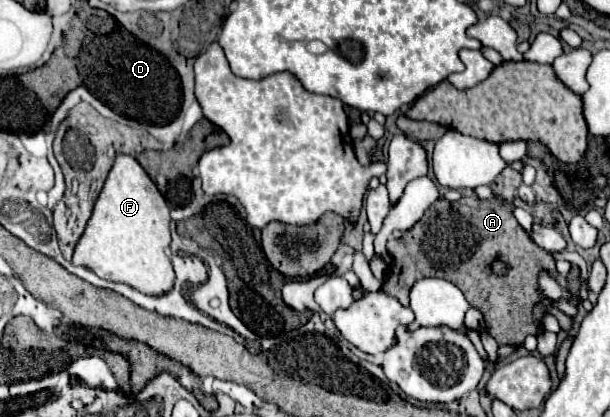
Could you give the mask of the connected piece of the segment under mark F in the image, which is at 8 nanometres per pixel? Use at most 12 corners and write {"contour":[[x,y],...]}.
{"contour":[[119,154],[73,264],[147,296],[175,284],[169,206]]}

